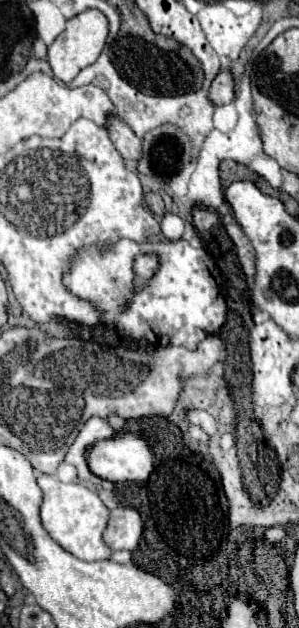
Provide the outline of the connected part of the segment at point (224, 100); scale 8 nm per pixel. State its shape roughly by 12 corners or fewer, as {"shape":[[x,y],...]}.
{"shape":[[220,71],[208,99],[216,107],[234,99],[234,79]]}

